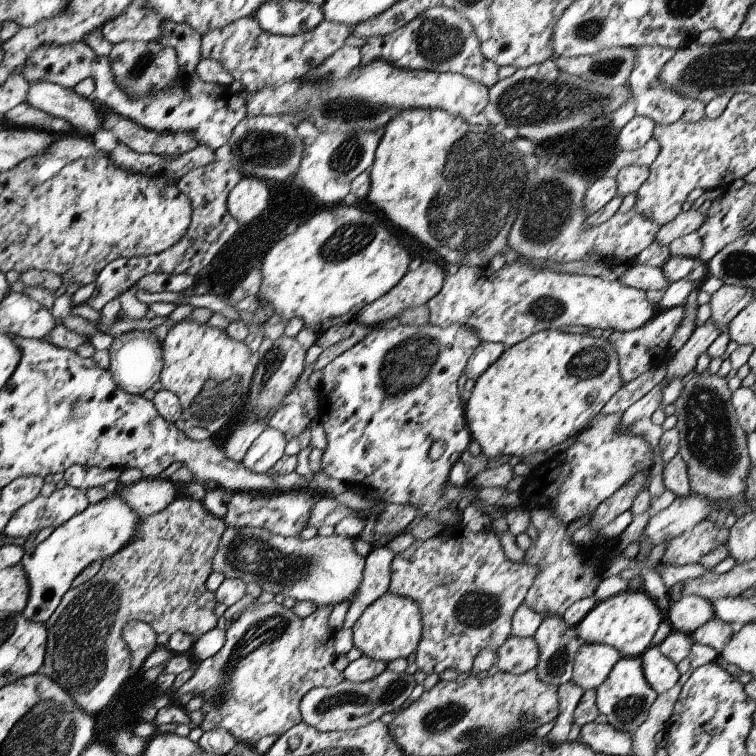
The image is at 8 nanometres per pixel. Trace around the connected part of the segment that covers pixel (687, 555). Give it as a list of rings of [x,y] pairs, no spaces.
[[[702,520],[692,530],[686,530],[680,536],[666,542],[663,562],[672,566],[698,564],[702,556],[725,544],[728,537],[728,529],[718,528],[716,523],[710,520]]]

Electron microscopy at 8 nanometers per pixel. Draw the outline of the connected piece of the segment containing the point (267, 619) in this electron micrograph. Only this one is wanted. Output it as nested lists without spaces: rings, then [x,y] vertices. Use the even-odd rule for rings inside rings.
[[[275,601],[254,604],[246,612],[241,612],[230,628],[225,630],[224,646],[214,656],[200,662],[193,676],[179,689],[179,692],[192,692],[203,698],[200,708],[204,719],[198,725],[203,731],[213,728],[229,730],[238,742],[255,746],[264,736],[280,738],[287,730],[300,724],[300,700],[314,687],[338,686],[344,675],[334,667],[337,654],[333,634],[328,628],[332,608],[317,608],[310,616],[299,618],[292,609],[284,608]]]

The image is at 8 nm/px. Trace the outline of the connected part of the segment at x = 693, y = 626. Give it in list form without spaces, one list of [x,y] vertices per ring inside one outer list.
[[[688,595],[680,596],[676,602],[671,601],[667,618],[674,631],[694,634],[700,626],[715,617],[714,606],[706,598]]]

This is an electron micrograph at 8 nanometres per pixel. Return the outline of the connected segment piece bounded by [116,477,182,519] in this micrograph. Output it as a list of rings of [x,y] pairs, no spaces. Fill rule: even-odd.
[[[160,477],[143,478],[132,486],[118,487],[116,493],[132,506],[132,510],[136,510],[136,516],[140,519],[162,512],[163,508],[182,496],[169,478]]]

